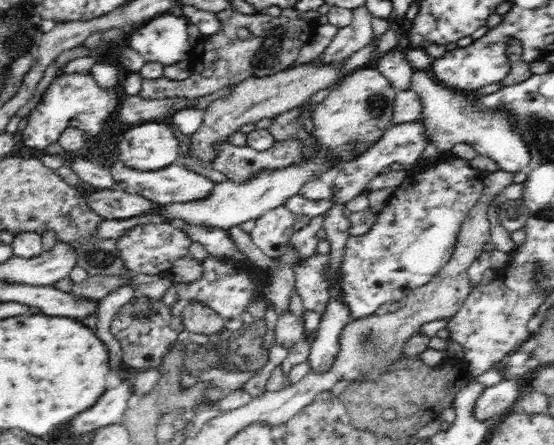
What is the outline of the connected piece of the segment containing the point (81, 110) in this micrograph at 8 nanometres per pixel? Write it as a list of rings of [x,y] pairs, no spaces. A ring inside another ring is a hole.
[[[63,74],[60,77],[55,77],[55,81],[45,91],[42,102],[37,106],[35,111],[30,113],[26,128],[18,132],[21,142],[35,149],[46,149],[49,143],[58,140],[61,132],[66,127],[79,128],[86,133],[85,135],[97,135],[105,127],[105,121],[109,119],[109,115],[117,109],[119,101],[123,97],[121,95],[122,92],[119,87],[114,87],[107,91],[99,89],[91,74],[72,74],[66,76]]]

